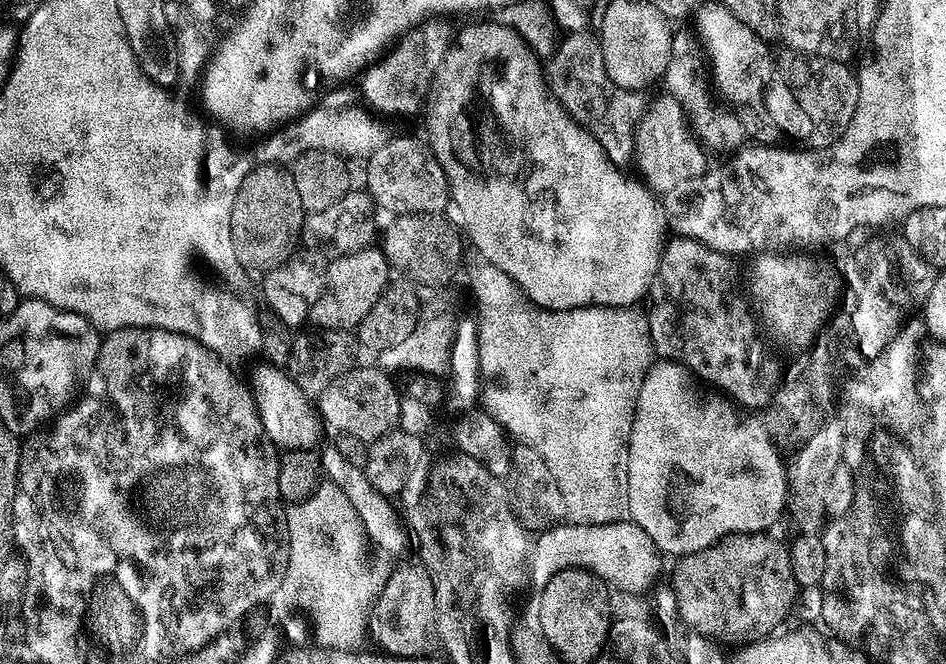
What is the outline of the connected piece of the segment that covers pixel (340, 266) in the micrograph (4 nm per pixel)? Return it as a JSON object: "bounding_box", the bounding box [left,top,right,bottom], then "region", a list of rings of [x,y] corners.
{"bounding_box":[319,247,390,329],"region":[[[371,247],[354,256],[343,256],[333,264],[336,265],[330,270],[327,269],[326,272],[328,281],[319,307],[322,312],[324,308],[325,314],[332,319],[334,327],[359,329],[360,324],[376,311],[380,301],[389,291],[388,272],[390,273],[390,265],[388,259],[384,257],[383,251]]]}

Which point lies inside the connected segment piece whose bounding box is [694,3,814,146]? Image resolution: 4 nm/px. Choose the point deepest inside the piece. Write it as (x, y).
(742, 68)

